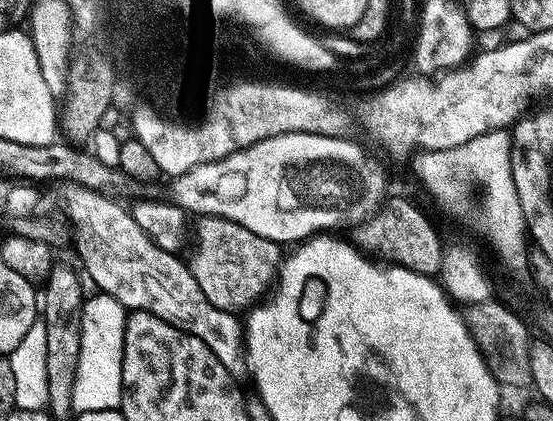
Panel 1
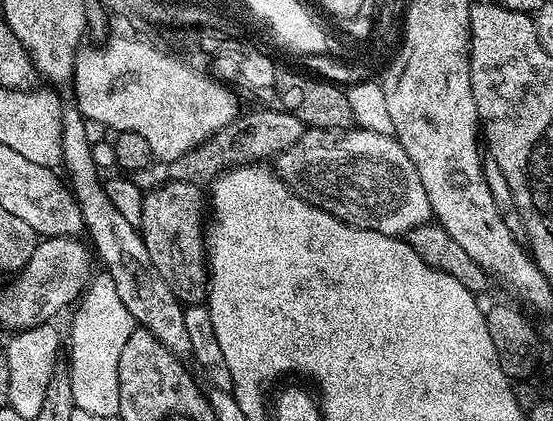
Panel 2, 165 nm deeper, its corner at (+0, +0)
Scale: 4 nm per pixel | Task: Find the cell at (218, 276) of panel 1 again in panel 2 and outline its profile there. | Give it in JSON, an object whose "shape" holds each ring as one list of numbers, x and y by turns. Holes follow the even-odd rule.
{"shape":[[166,182,143,193,141,220,138,231,146,242,150,262,158,274,170,286,170,290,185,305,199,304,208,295,208,265,204,237,205,225,200,225,200,192,194,184,186,182]]}

